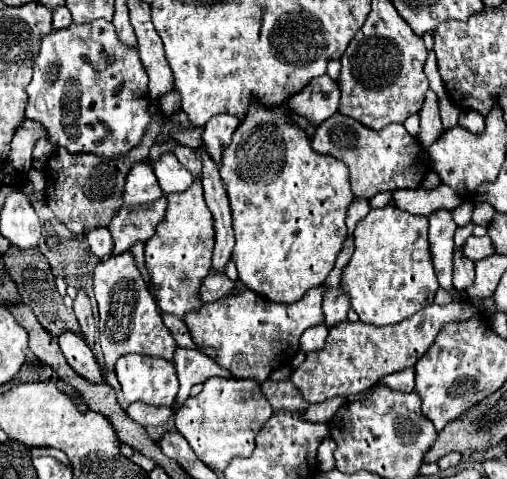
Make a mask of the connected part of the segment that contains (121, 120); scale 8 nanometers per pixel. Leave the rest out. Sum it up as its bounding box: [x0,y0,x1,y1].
[25,19,151,157]

